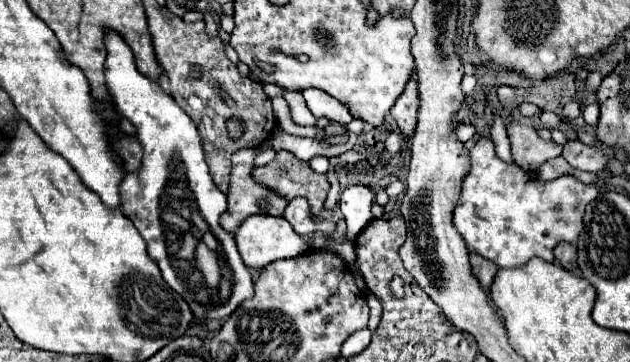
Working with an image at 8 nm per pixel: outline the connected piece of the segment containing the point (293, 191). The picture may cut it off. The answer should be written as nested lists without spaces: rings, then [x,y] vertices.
[[[278,151],[268,165],[254,169],[252,177],[286,201],[304,197],[310,203],[310,209],[322,209],[330,189],[326,175],[318,175],[308,161],[300,161],[290,151]]]

